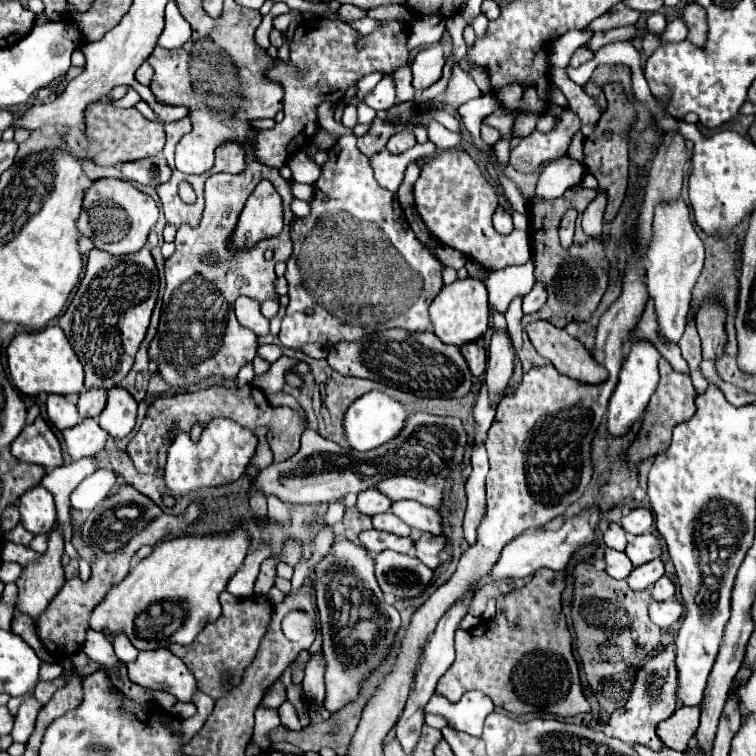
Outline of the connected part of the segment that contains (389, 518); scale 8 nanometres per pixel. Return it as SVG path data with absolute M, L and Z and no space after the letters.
M394 513L374 515L372 525L378 531L388 531L388 533L394 533L394 535L400 535L400 537L410 537L412 535L412 529L406 523L402 523L402 519L398 519Z

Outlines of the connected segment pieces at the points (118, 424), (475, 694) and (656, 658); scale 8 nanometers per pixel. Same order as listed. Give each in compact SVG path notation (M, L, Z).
M122 387L108 389L108 403L106 403L106 409L98 415L98 423L112 437L124 437L134 427L136 409L138 409L138 403L130 395L130 391Z
M470 691L458 703L450 703L444 695L434 693L424 707L424 713L442 715L450 727L458 731L466 731L470 735L482 735L484 719L494 711L494 703L490 697L480 691Z
M670 643L664 651L650 655L644 659L642 667L638 667L634 675L632 693L624 707L616 709L610 715L612 735L624 743L642 743L654 751L662 747L662 741L656 735L656 727L660 721L668 719L682 703L678 703L678 669L674 663L674 643Z

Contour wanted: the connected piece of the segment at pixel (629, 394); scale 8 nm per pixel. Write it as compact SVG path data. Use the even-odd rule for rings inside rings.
M632 341L630 353L622 365L622 373L620 373L620 381L612 393L610 399L610 407L608 407L608 429L612 435L624 435L626 429L640 419L640 415L644 413L650 397L654 395L656 387L658 387L658 361L660 361L660 353L658 349L650 343L650 341Z

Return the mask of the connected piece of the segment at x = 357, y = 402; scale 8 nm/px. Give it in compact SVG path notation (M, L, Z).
M370 391L370 393L364 393L362 397L354 399L348 405L348 409L344 413L344 419L342 419L344 437L346 437L346 441L352 449L370 451L370 449L376 449L382 443L390 441L392 437L396 437L400 433L406 417L408 417L408 411L404 409L402 403L394 401L392 397L388 397L380 391Z

